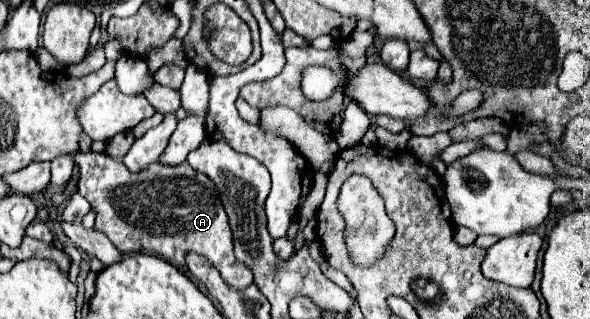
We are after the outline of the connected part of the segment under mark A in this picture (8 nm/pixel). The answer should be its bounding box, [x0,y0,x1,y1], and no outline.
[75,153,253,291]

